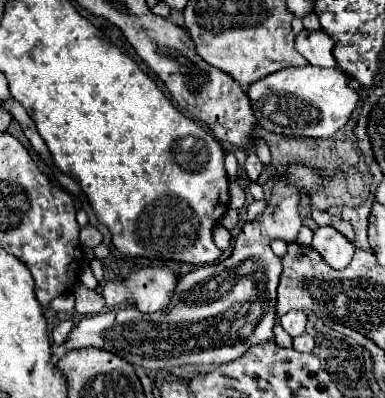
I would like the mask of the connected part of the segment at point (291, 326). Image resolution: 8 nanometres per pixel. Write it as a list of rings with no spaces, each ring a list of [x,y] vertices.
[[[286,312],[282,318],[280,318],[280,324],[282,328],[290,334],[290,336],[300,336],[304,332],[304,326],[306,326],[306,314],[304,312]]]

